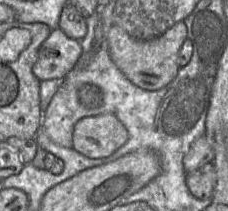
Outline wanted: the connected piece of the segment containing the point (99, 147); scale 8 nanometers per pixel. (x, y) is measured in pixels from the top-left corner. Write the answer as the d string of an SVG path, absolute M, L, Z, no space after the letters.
M113 114L85 117L73 131L72 147L80 154L92 158L112 155L128 140L128 132Z

